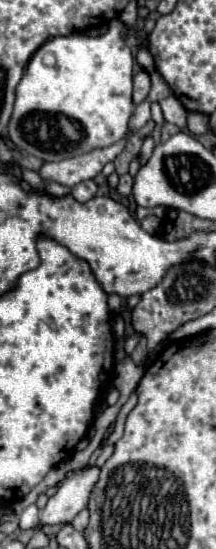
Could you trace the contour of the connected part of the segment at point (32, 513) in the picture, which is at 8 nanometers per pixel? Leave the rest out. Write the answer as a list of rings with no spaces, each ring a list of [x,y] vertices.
[[[28,505],[20,513],[20,529],[30,529],[34,525],[38,525],[38,507],[36,505]]]

